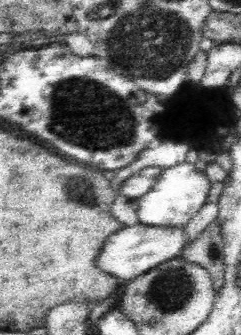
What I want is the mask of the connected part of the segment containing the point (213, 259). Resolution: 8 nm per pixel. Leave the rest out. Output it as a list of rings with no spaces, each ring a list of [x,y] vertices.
[[[217,221],[209,226],[195,239],[186,245],[180,257],[190,263],[198,264],[210,272],[214,281],[214,291],[219,292],[224,280],[224,242]]]

